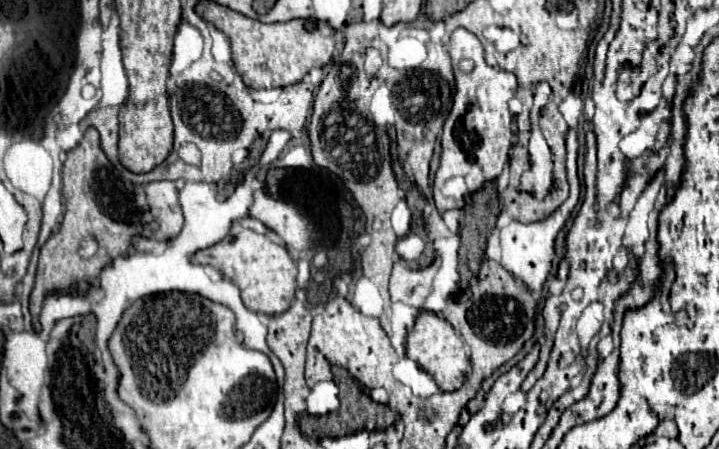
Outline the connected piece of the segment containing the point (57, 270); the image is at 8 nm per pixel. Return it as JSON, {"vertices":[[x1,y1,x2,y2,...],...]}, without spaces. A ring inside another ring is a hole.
{"vertices":[[88,128,84,132,82,142,76,148,68,150,62,168,62,198,66,204,64,220,60,224,58,234,52,234,40,248,36,286,30,296,30,312,34,318,36,332,40,330,40,324,36,322,40,302,44,302,50,292,70,290,82,280,94,284,100,270,112,258,126,254,132,248,132,236,142,236,146,230,146,222,142,220,142,212,134,202,134,194,124,186,118,170,110,164,110,160,100,148,100,136,96,128],[86,236,94,236,98,240,98,252,88,260,80,258,78,254,80,242]]}

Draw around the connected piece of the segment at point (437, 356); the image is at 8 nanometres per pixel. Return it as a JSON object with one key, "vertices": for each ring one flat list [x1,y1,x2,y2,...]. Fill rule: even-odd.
{"vertices":[[422,310,416,316,414,328,406,334,406,356,410,360,414,360,422,370,432,374,432,378,440,386,440,390,448,390,448,392,458,390,464,382,464,376,470,370,470,360,466,354,464,340,454,332,454,328,446,320,438,318,432,312,426,312,426,310]]}

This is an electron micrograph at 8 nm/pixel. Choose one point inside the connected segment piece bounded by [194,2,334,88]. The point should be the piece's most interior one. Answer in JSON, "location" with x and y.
{"location":[266,55]}

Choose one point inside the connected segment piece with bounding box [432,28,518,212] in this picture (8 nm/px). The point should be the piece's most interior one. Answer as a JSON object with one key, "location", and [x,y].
{"location":[475,141]}

